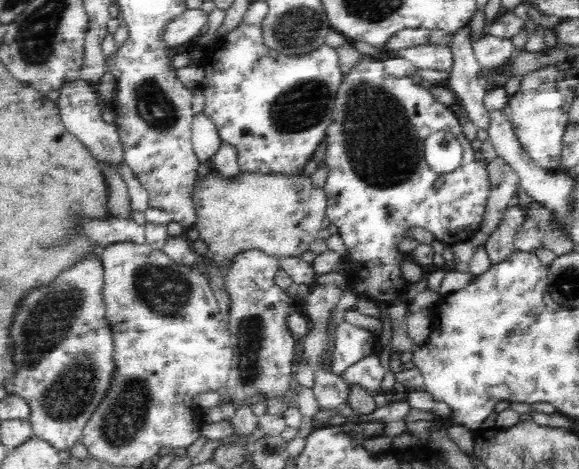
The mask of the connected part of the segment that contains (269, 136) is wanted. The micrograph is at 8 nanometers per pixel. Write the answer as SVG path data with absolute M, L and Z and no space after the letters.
M241 22L231 32L219 38L213 44L203 47L202 51L203 55L196 64L204 69L204 78L198 86L205 97L203 114L214 122L214 125L218 128L221 141L236 147L236 151L238 151L238 165L241 171L244 171L246 175L281 176L283 178L292 178L304 173L306 164L312 160L314 151L318 148L318 144L325 138L328 126L332 123L337 90L344 78L344 72L339 65L339 53L336 52L336 49L324 44L312 52L307 52L303 55L288 56L272 50L272 48L264 44L261 34L261 24Z

